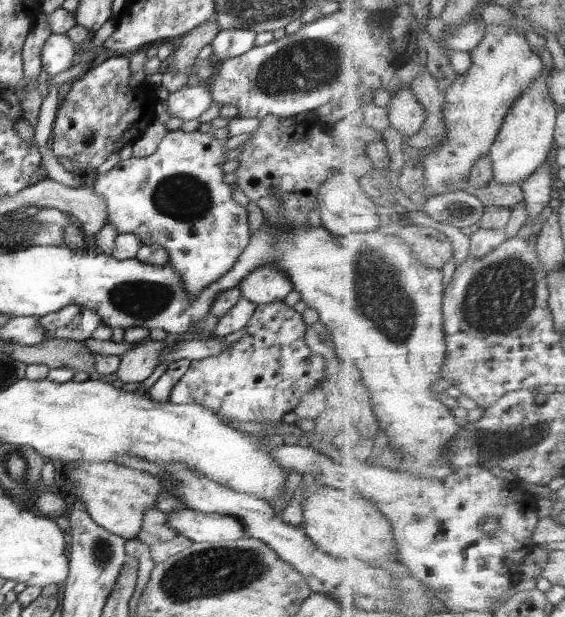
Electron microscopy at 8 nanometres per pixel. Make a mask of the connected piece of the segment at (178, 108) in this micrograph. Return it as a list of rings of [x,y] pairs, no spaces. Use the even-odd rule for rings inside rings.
[[[208,84],[187,85],[179,91],[170,93],[165,102],[172,117],[178,117],[183,121],[197,119],[214,104]]]

